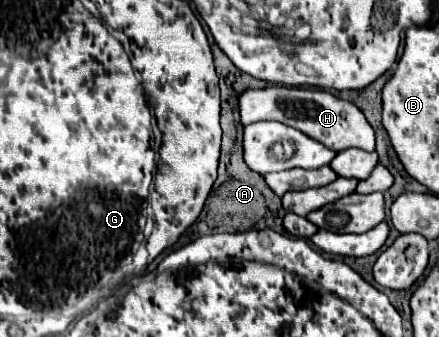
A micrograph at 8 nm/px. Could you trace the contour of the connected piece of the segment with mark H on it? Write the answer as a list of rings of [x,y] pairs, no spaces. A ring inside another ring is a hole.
[[[268,85],[264,89],[246,89],[238,99],[238,109],[242,125],[250,125],[256,121],[280,121],[320,141],[322,145],[326,145],[336,153],[350,147],[374,151],[374,129],[368,125],[364,113],[354,103],[342,101],[322,89],[282,87],[282,85]]]

